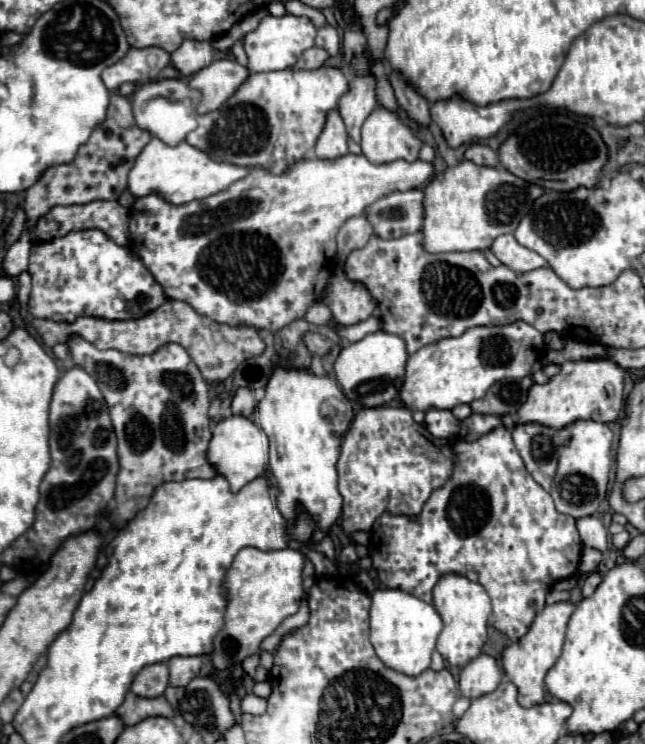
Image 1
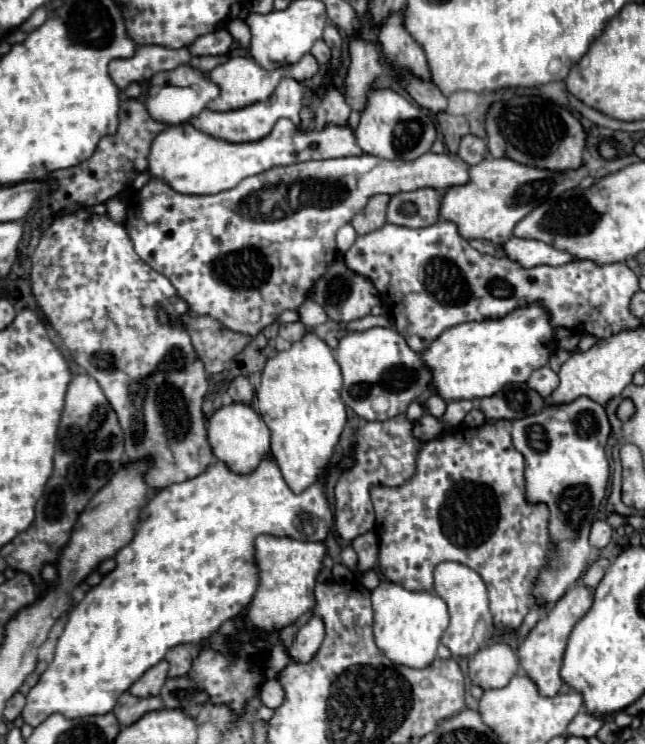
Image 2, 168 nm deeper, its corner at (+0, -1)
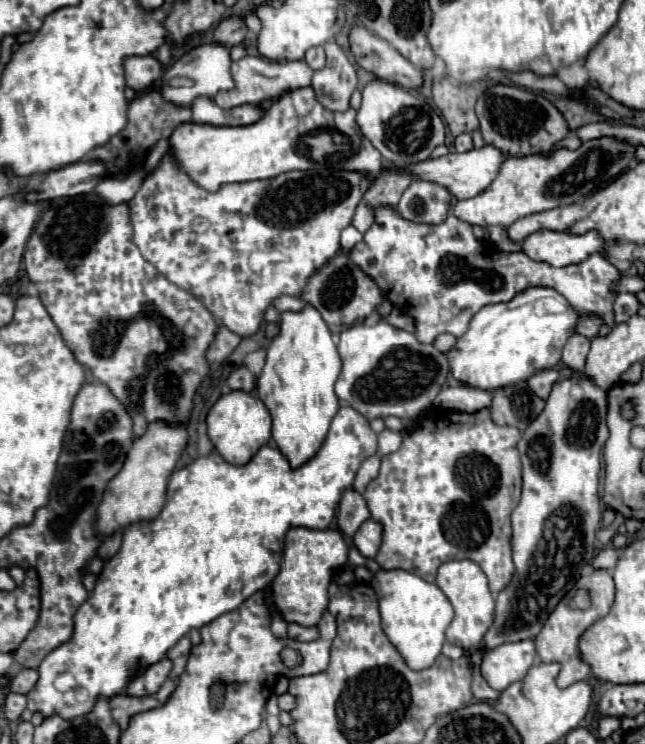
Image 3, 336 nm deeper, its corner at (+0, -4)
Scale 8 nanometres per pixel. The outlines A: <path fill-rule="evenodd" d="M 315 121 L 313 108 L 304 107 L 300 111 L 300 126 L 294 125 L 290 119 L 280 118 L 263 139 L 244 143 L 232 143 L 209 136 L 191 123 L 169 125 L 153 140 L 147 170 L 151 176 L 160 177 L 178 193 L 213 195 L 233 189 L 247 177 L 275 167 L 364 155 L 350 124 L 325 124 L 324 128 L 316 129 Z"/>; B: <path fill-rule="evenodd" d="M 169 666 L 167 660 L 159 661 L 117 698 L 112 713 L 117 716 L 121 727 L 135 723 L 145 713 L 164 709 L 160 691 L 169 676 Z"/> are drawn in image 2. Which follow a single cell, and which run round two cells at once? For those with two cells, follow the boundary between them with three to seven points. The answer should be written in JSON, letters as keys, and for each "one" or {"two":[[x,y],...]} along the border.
{"A":"one","B":{"two":[[128,692],[139,697],[159,696]]}}

